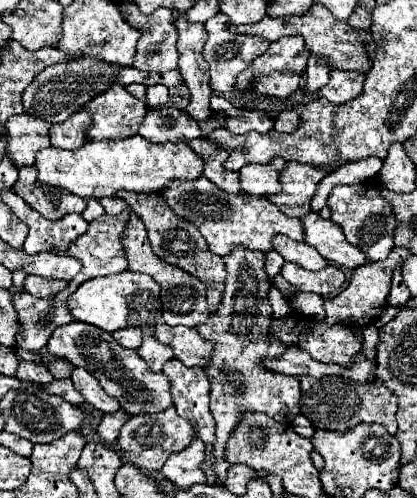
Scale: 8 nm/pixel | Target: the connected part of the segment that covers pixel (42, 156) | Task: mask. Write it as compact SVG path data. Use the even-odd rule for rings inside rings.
M140 135L126 139L104 139L88 141L80 149L64 151L58 147L48 147L36 153L38 179L62 187L80 197L112 197L116 191L136 191L136 193L156 193L162 191L172 179L192 181L202 175L204 161L196 157L188 143L152 143Z

